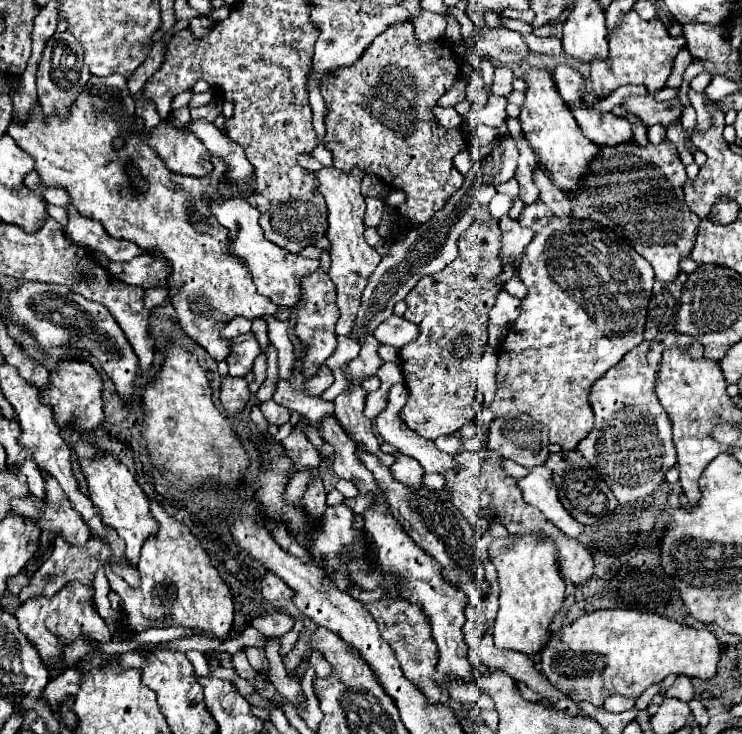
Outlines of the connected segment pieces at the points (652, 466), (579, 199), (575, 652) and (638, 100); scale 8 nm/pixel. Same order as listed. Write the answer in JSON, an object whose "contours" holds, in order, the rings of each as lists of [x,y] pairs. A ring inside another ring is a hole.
{"contours":[[[[676,331],[660,333],[656,339],[642,341],[636,349],[628,351],[616,367],[608,369],[592,385],[592,391],[590,391],[590,405],[594,409],[596,421],[594,421],[594,429],[590,431],[590,435],[586,439],[582,439],[576,449],[592,463],[592,467],[608,483],[608,487],[612,489],[614,497],[620,503],[634,503],[634,501],[650,495],[664,481],[664,473],[676,465],[676,449],[674,449],[672,437],[670,437],[670,421],[668,421],[668,415],[662,409],[658,395],[656,395],[656,377],[660,371],[660,357],[668,345],[688,345],[688,349],[692,349],[692,353],[696,353],[696,357],[702,357],[702,345],[696,339],[690,339]]],[[[670,139],[658,143],[658,153],[648,153],[634,143],[600,147],[580,189],[572,195],[572,217],[592,219],[624,237],[652,267],[658,281],[672,281],[680,259],[690,255],[700,219],[684,201],[686,171]]],[[[598,609],[554,631],[540,653],[540,667],[548,681],[572,701],[590,701],[602,707],[610,695],[636,699],[646,687],[660,683],[670,673],[710,679],[718,659],[720,645],[708,629],[692,629],[636,609]]],[[[626,97],[620,107],[628,113],[634,113],[636,117],[642,119],[642,123],[646,125],[654,125],[654,123],[662,123],[664,127],[670,125],[672,121],[676,121],[682,111],[678,107],[678,101],[670,99],[664,103],[656,103],[652,97]]]]}

